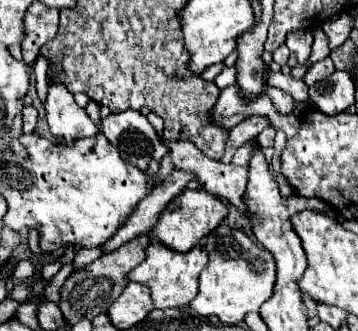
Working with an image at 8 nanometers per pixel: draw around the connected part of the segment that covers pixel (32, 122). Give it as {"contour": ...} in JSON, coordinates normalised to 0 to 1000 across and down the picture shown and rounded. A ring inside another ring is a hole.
{"contour":[[[67,320],[61,326],[61,363],[67,363],[67,405],[84,405],[95,399],[95,381],[101,381],[101,356],[106,356],[106,338],[95,320]]]}

